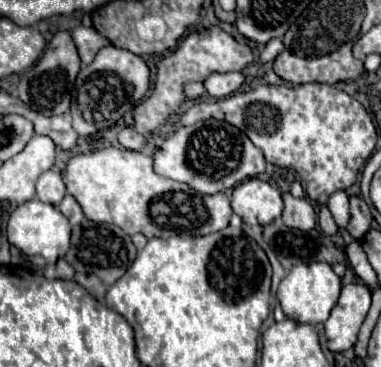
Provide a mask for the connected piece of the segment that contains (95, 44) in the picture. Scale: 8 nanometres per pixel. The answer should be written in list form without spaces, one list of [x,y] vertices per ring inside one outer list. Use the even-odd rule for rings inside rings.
[[[80,25],[80,27],[74,27],[74,29],[70,31],[70,35],[72,35],[72,39],[74,39],[76,47],[78,47],[78,55],[80,55],[82,65],[90,65],[92,59],[94,59],[94,55],[96,55],[102,47],[110,45],[94,27],[82,27],[82,25]]]

